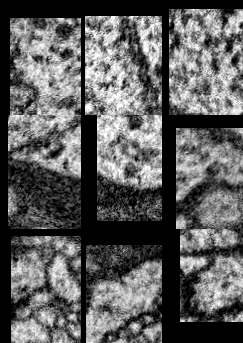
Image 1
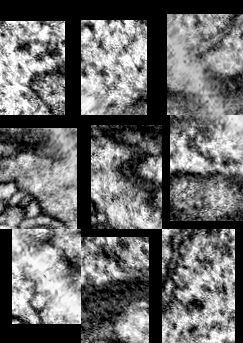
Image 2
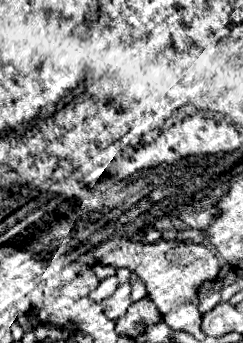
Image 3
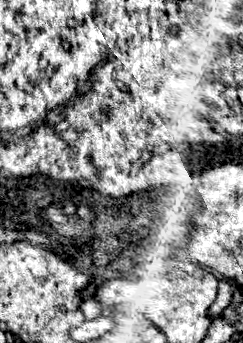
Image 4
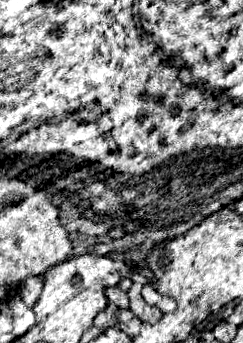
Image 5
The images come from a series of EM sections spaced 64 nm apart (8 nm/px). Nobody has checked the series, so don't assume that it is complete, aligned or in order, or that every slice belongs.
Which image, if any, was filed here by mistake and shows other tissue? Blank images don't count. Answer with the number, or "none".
none

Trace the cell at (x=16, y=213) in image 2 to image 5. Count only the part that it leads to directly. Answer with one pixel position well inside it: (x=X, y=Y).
(x=140, y=308)

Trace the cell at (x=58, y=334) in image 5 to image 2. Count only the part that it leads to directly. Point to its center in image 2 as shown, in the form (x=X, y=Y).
(x=67, y=183)

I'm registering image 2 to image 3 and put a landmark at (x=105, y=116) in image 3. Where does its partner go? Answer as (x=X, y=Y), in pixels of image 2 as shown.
(x=182, y=322)

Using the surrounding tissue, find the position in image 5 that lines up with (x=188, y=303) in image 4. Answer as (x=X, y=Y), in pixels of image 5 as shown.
(x=71, y=298)

